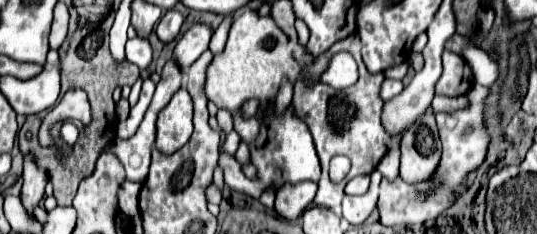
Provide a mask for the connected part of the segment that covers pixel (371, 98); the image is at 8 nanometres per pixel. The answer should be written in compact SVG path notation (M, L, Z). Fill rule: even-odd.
M351 35L345 41L335 43L327 53L319 55L315 65L313 65L313 73L317 73L317 75L323 73L329 67L331 57L335 53L339 53L339 51L351 53L353 59L359 65L359 81L355 85L351 85L351 87L347 87L343 91L335 91L331 85L323 85L323 83L317 83L313 89L297 83L295 85L295 95L293 95L293 109L297 107L299 119L303 119L307 123L307 127L309 127L309 131L313 135L313 141L315 141L317 155L321 159L321 167L323 167L321 179L319 179L319 191L315 195L315 205L317 207L327 207L327 209L341 207L345 183L349 179L361 175L361 173L373 173L377 169L381 157L393 147L393 143L399 145L399 139L401 139L401 135L387 135L387 129L381 123L381 111L383 111L385 101L381 99L379 89L381 89L381 85L385 81L385 75L367 71L363 59L361 59L361 53L359 53L359 37L357 35ZM335 155L345 155L345 157L351 159L351 171L345 177L345 181L341 181L341 183L331 183L329 181L329 161Z

